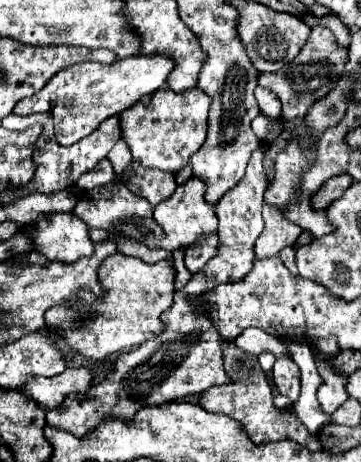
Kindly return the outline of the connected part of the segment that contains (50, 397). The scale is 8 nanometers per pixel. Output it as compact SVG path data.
M85 368L65 370L55 378L37 376L23 386L23 394L37 400L43 408L55 408L63 402L63 398L71 392L87 392L91 386L93 374Z

